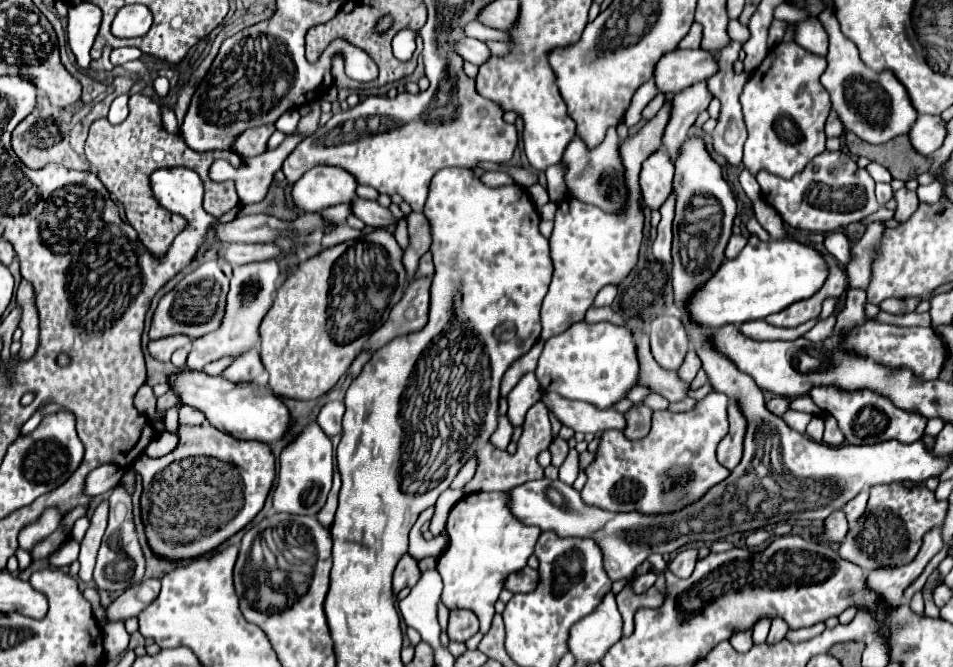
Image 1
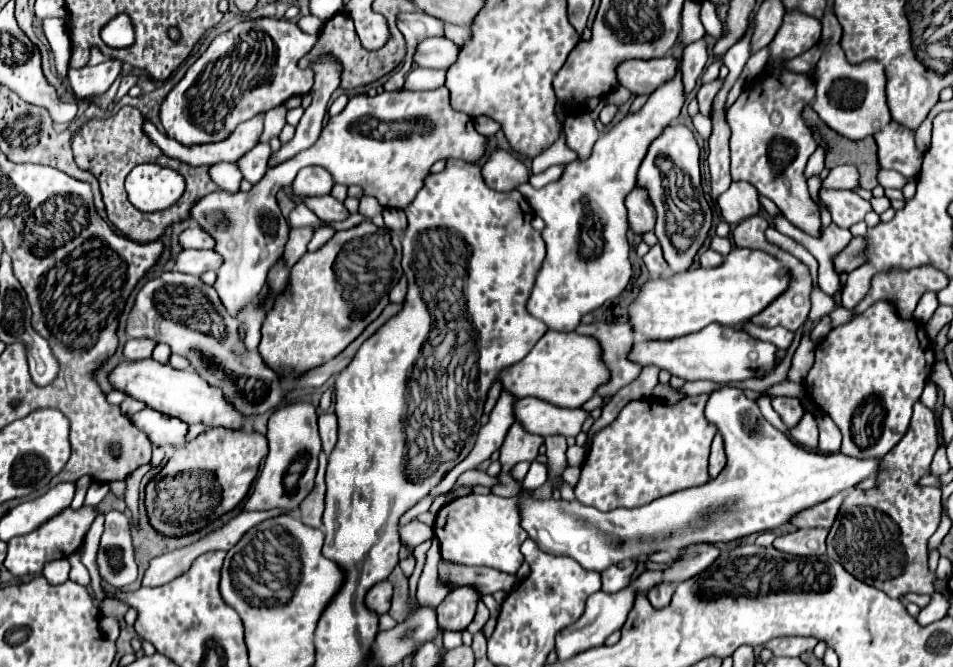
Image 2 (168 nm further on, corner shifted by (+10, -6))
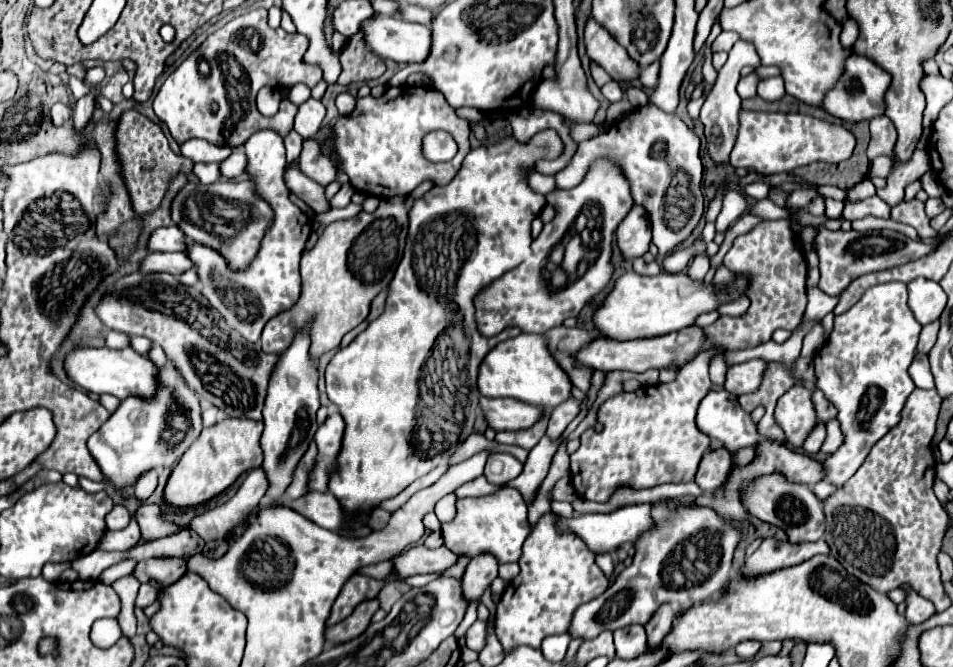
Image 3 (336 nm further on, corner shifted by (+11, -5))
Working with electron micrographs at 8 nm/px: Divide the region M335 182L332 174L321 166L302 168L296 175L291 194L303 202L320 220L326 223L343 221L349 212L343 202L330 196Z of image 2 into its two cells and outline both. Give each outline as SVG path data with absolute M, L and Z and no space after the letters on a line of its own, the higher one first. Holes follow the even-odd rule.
M308 166L302 168L296 175L291 186L291 190L294 191L291 191L291 194L298 200L309 195L330 194L334 185L334 179L328 170L321 166Z
M330 194L309 195L299 201L303 202L320 220L326 223L343 221L349 217L349 212L343 202L336 200Z

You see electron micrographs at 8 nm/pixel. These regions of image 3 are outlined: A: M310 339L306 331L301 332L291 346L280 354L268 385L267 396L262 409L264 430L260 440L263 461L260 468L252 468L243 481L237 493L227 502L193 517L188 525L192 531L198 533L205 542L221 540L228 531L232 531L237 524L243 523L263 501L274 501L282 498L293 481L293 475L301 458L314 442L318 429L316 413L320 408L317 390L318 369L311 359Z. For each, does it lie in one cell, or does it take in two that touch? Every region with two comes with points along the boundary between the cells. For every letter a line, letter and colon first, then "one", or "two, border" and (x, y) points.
A: two, border (260, 467), (267, 482), (263, 496), (265, 500)

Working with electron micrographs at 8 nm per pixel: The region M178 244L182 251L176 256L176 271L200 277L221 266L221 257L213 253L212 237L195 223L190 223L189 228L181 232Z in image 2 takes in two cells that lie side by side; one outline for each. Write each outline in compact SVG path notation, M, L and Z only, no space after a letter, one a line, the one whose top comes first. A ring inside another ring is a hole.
M190 223L189 228L178 236L178 244L182 249L213 249L214 241L200 226Z
M182 249L175 261L176 271L197 277L221 266L221 257L213 249Z

